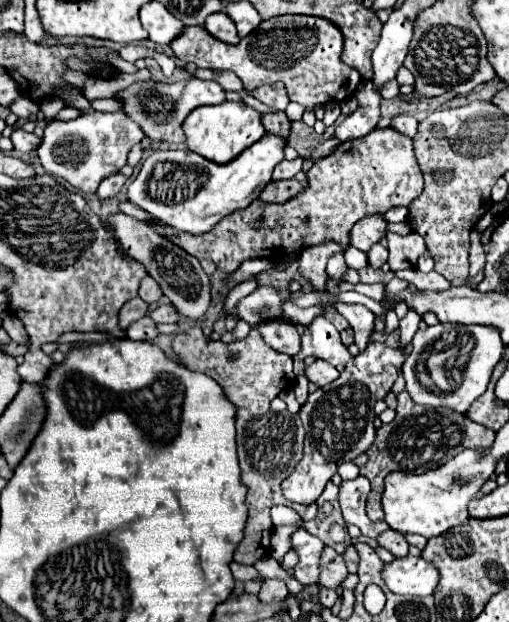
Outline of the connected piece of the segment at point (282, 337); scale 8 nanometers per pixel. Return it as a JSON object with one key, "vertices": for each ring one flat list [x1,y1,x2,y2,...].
{"vertices":[[268,319,268,323,258,323,254,329,280,353,294,357,300,351,300,335,288,319]]}

